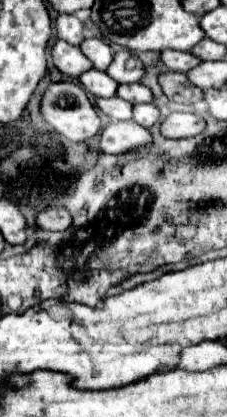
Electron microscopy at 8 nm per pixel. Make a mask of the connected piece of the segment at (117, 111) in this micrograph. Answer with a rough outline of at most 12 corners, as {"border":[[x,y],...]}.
{"border":[[118,96],[96,98],[112,120],[132,120],[132,104]]}

